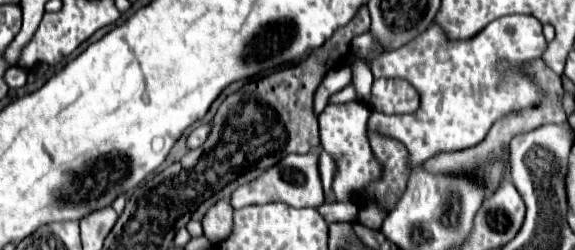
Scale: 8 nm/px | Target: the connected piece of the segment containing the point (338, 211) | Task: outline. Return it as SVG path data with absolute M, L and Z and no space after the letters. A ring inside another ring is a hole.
M333 202L333 204L321 204L319 214L325 218L325 222L353 222L357 218L357 206L353 202Z

